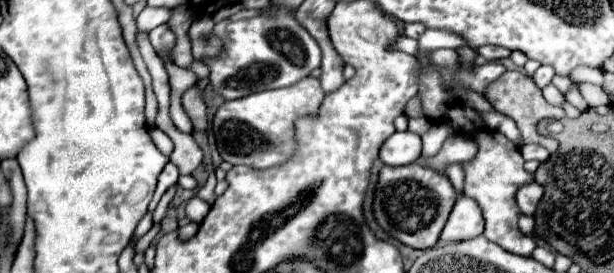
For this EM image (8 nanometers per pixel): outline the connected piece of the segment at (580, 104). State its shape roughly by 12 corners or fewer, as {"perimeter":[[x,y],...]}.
{"perimeter":[[577,85],[565,93],[567,103],[585,111],[589,105],[581,97]]}

